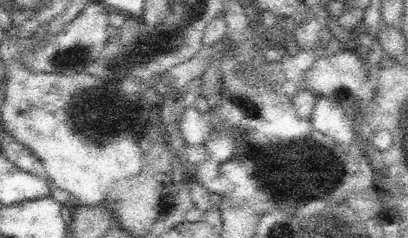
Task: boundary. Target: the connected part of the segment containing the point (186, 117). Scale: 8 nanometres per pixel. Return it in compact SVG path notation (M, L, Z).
M189 104L182 117L175 120L175 124L185 140L185 147L205 145L215 131L209 116L199 112L194 104Z

